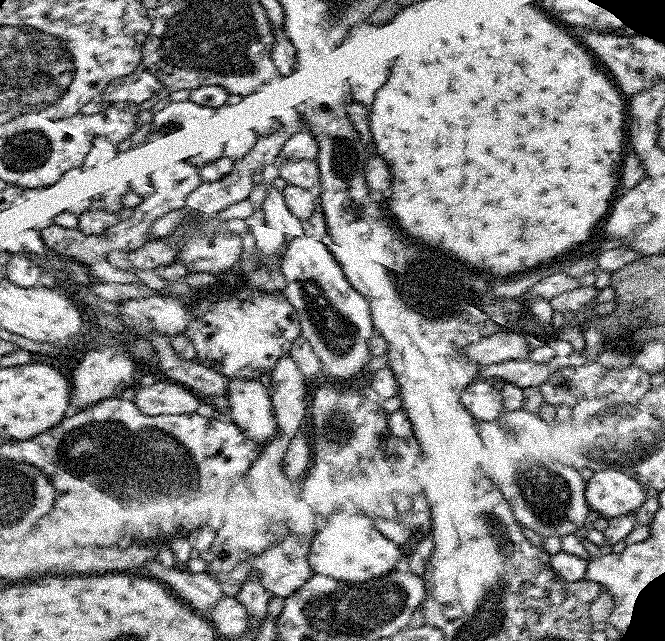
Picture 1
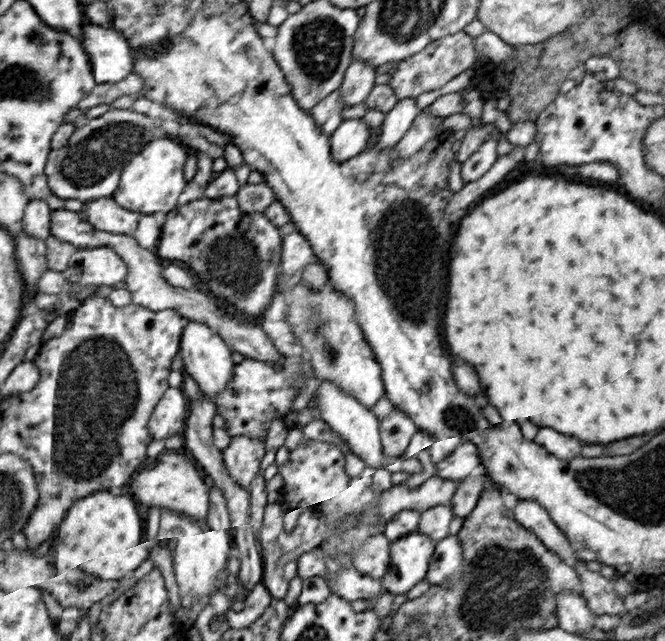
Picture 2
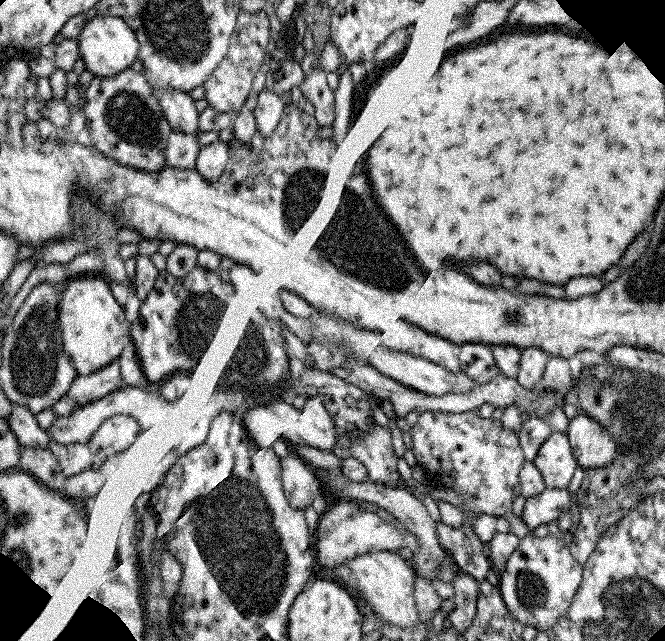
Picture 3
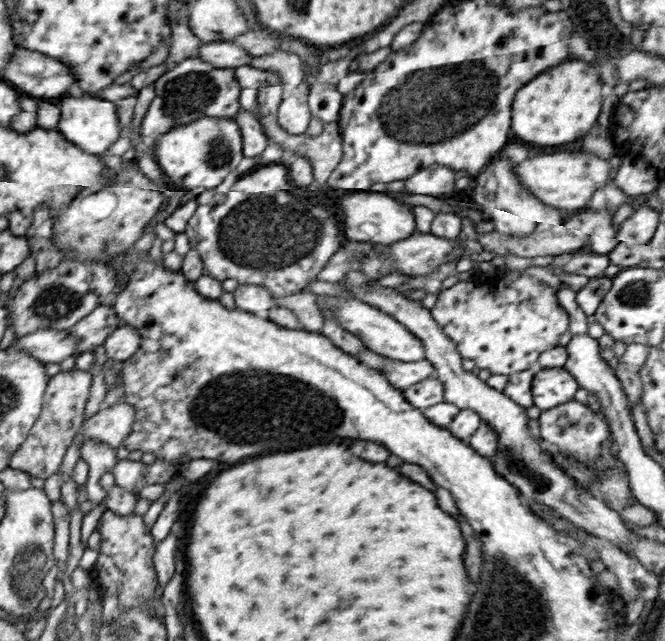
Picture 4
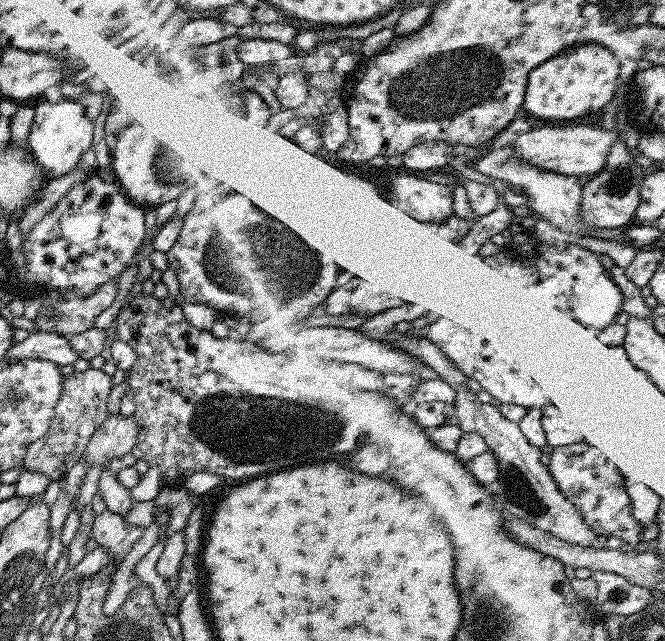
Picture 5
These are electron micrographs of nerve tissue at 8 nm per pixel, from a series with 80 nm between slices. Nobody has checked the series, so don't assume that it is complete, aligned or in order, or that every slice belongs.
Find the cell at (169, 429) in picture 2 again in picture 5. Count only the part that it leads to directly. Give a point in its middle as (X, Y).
(431, 156)

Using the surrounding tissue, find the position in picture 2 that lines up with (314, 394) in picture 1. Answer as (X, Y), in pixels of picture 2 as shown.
(247, 299)

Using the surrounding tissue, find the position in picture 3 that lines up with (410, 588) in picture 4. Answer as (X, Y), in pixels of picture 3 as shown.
(618, 192)

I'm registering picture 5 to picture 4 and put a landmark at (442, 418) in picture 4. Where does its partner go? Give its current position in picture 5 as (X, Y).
(452, 442)

